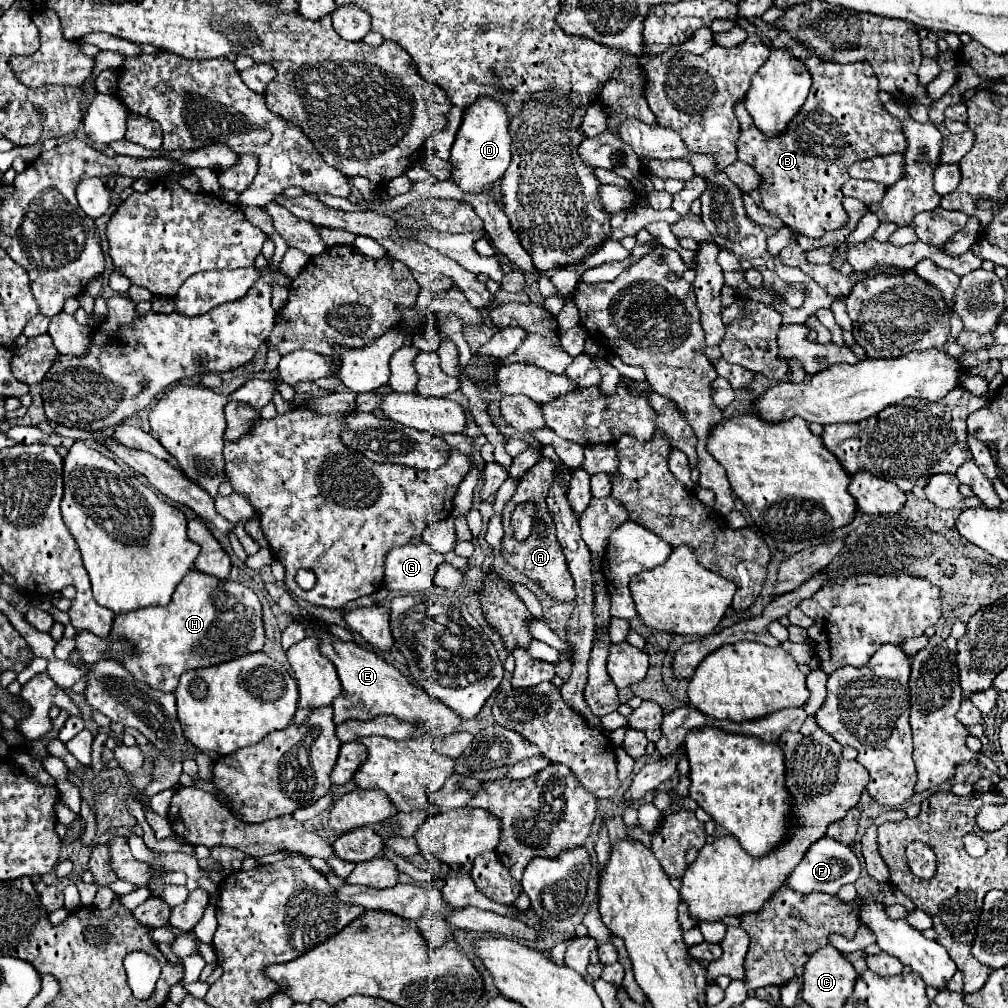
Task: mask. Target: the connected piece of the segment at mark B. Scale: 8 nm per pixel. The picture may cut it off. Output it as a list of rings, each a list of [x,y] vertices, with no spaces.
[[[785,31],[772,42],[773,48],[793,48],[795,56],[805,60],[813,74],[813,86],[801,112],[777,136],[765,136],[755,128],[743,100],[737,102],[735,116],[741,124],[737,140],[739,160],[753,166],[761,176],[761,206],[777,214],[791,230],[811,238],[839,228],[847,222],[841,206],[841,186],[849,178],[847,168],[853,162],[893,152],[905,152],[907,138],[901,120],[893,118],[877,98],[877,76],[869,62],[835,64],[819,58],[813,48],[805,48]]]

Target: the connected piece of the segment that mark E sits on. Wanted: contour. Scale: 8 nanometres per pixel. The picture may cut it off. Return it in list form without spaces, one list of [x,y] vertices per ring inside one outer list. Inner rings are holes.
[[[307,626],[307,632],[315,632],[315,636],[321,640],[321,652],[329,656],[339,672],[343,692],[333,700],[335,724],[341,724],[345,720],[371,720],[381,714],[393,714],[401,722],[409,722],[417,728],[413,732],[413,738],[425,734],[431,734],[433,738],[443,738],[459,732],[461,718],[449,706],[423,692],[423,688],[413,686],[395,666],[387,664],[375,652],[365,650],[355,642],[341,642],[319,626]]]

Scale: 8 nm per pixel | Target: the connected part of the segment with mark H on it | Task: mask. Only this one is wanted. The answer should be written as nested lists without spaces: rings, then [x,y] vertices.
[[[191,570],[175,588],[173,600],[167,606],[153,606],[117,616],[111,634],[105,640],[97,640],[91,632],[79,630],[75,636],[75,648],[83,660],[81,670],[87,674],[89,664],[105,658],[103,650],[111,640],[127,638],[135,642],[137,654],[123,658],[121,664],[141,682],[161,692],[173,692],[179,684],[179,676],[187,670],[229,662],[239,656],[261,652],[265,644],[263,608],[257,594],[231,580],[217,580]]]

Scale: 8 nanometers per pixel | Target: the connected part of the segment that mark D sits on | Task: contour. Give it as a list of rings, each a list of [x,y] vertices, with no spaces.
[[[479,96],[463,112],[463,124],[455,136],[451,148],[453,180],[465,192],[481,192],[485,186],[499,180],[511,162],[511,134],[509,134],[509,114],[499,100],[491,96]]]

